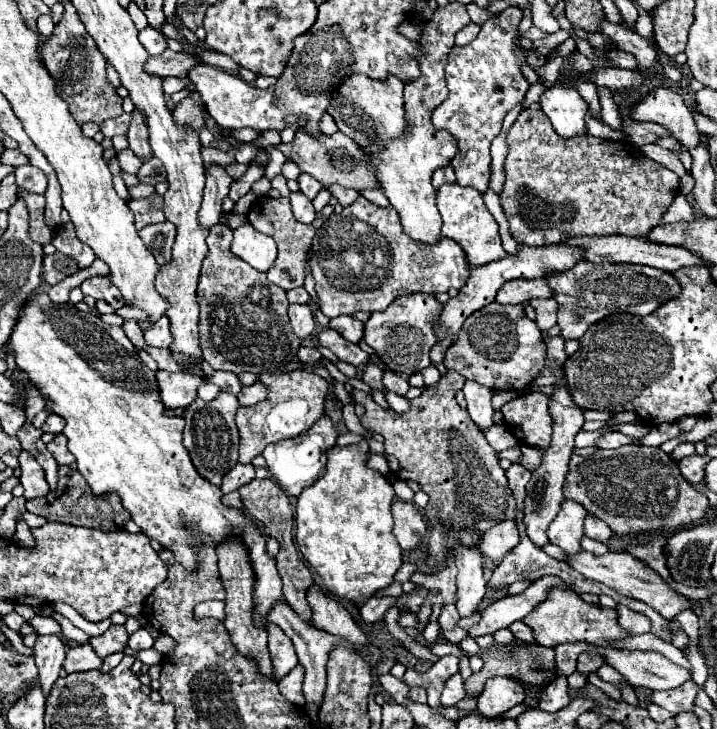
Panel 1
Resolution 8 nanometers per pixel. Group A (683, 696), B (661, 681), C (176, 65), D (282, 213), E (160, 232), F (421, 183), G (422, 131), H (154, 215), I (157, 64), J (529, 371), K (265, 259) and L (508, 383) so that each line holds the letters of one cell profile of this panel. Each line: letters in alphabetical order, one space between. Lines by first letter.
A
B
C I
D
E
F G
H
J L
K

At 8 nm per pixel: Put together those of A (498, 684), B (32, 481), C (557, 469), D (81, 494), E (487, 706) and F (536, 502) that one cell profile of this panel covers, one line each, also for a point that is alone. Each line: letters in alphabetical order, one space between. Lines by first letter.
A E
B
C F
D

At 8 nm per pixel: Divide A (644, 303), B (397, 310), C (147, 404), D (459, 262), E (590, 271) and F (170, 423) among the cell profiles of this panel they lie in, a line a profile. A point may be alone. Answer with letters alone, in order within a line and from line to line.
A E
B
C F
D

